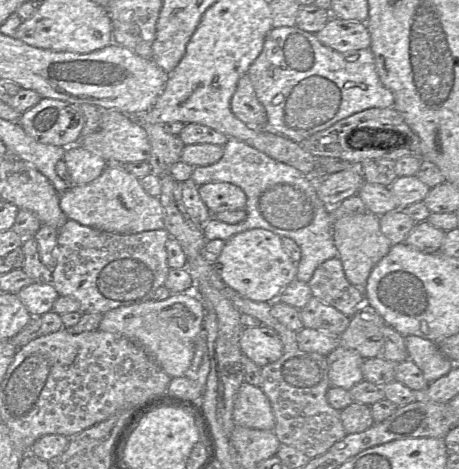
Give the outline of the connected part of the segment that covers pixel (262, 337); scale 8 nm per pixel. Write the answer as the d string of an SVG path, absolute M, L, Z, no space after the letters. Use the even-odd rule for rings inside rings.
M269 326L244 327L240 347L245 356L259 367L276 362L283 355L283 343Z

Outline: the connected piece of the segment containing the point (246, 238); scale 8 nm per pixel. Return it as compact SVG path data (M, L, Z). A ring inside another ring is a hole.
M263 228L245 230L232 236L213 262L229 287L254 301L268 302L296 279L297 264L284 248L281 237Z

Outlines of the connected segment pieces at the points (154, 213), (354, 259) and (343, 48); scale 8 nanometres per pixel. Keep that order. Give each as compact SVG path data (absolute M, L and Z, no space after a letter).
M108 164L94 181L82 185L70 185L60 194L60 208L67 219L81 225L119 234L164 228L164 211L158 197L147 194L140 179L126 171L123 164Z
M366 212L343 216L333 223L333 239L348 281L363 289L375 265L388 254L392 246L380 229L380 217Z
M331 17L316 37L323 45L341 53L370 48L371 45L365 22L341 18Z

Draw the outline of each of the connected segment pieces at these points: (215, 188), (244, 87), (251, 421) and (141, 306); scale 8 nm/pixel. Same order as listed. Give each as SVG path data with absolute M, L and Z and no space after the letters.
M228 182L206 183L198 187L198 192L213 216L223 211L242 210L247 202L244 191Z
M248 74L240 77L231 98L233 114L251 129L263 129L267 122L267 113L259 102Z
M244 382L233 410L236 425L259 430L274 430L275 416L268 396L258 387Z
M194 292L171 294L165 300L148 300L103 314L99 330L120 334L140 345L171 377L190 373L196 339L204 327L205 308Z

